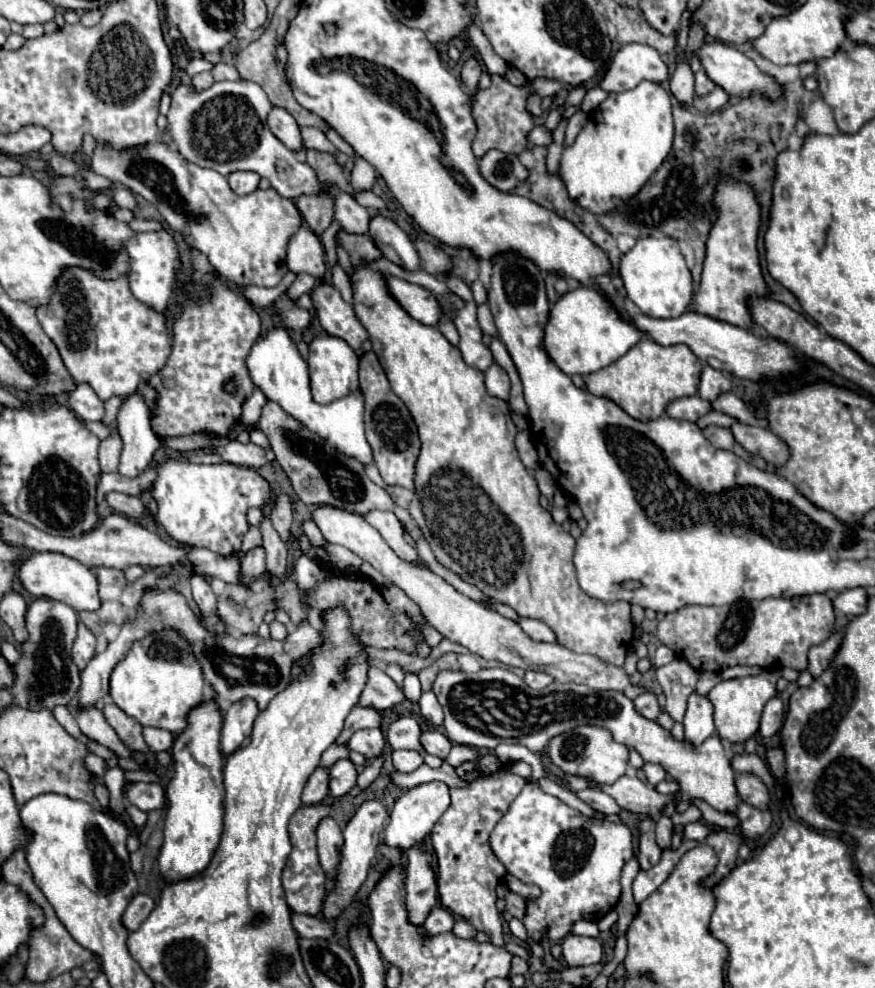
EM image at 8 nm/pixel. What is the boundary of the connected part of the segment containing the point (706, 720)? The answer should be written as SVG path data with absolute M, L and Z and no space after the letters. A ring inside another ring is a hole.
M690 696L688 710L684 716L684 730L686 742L700 746L706 738L714 734L714 718L712 718L712 704L706 696Z

